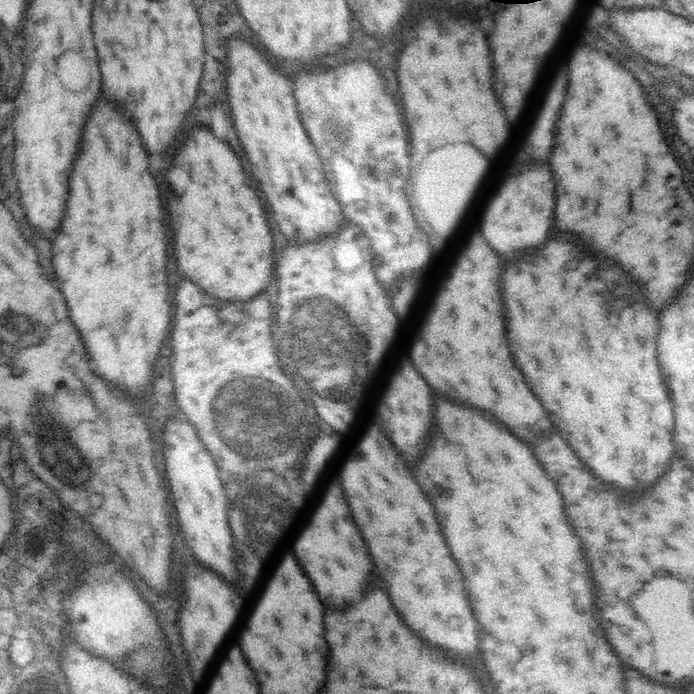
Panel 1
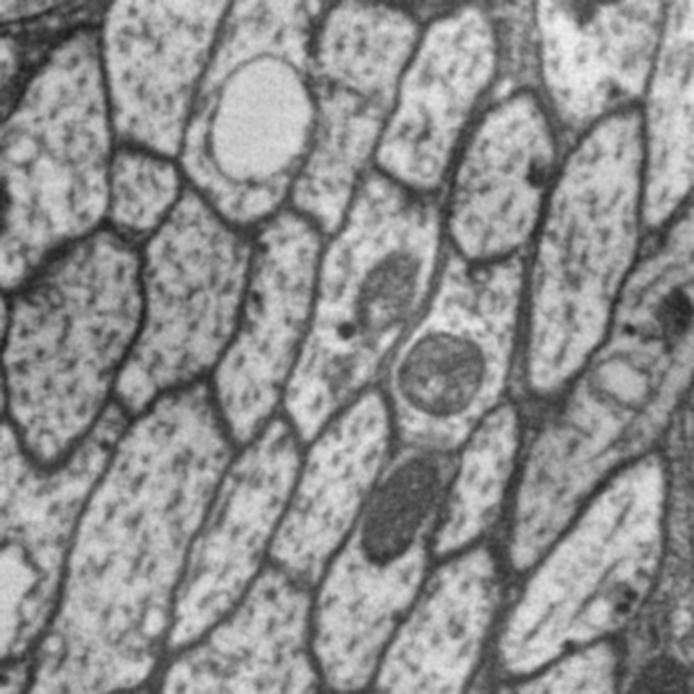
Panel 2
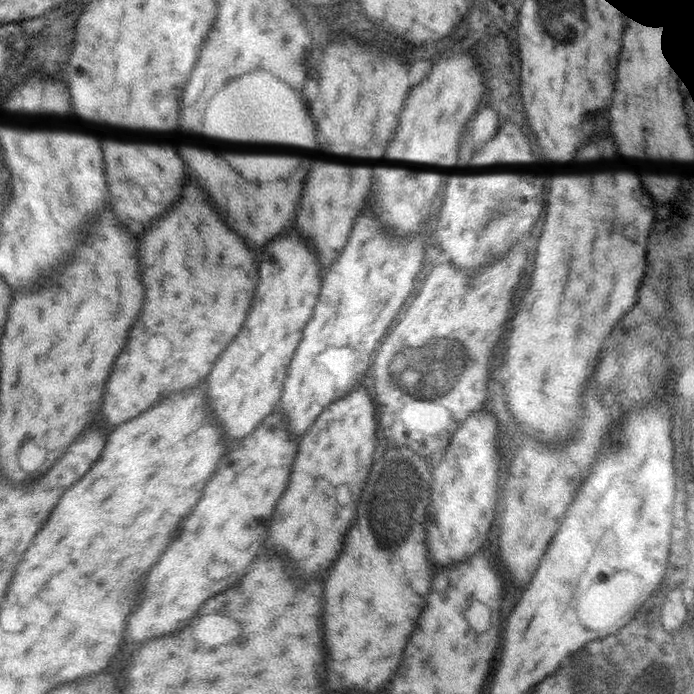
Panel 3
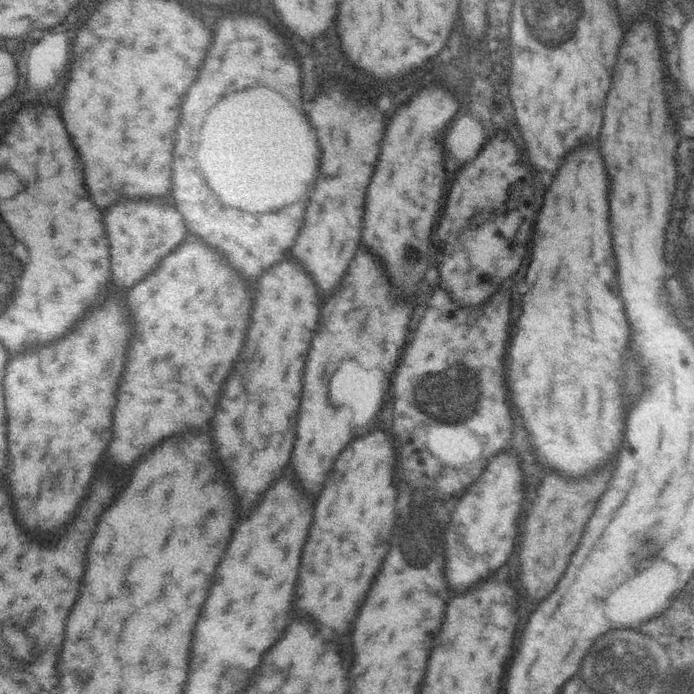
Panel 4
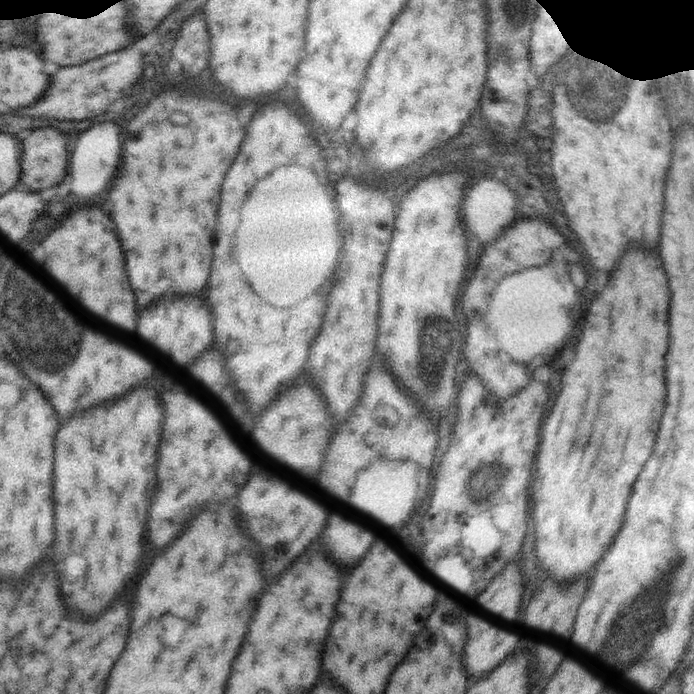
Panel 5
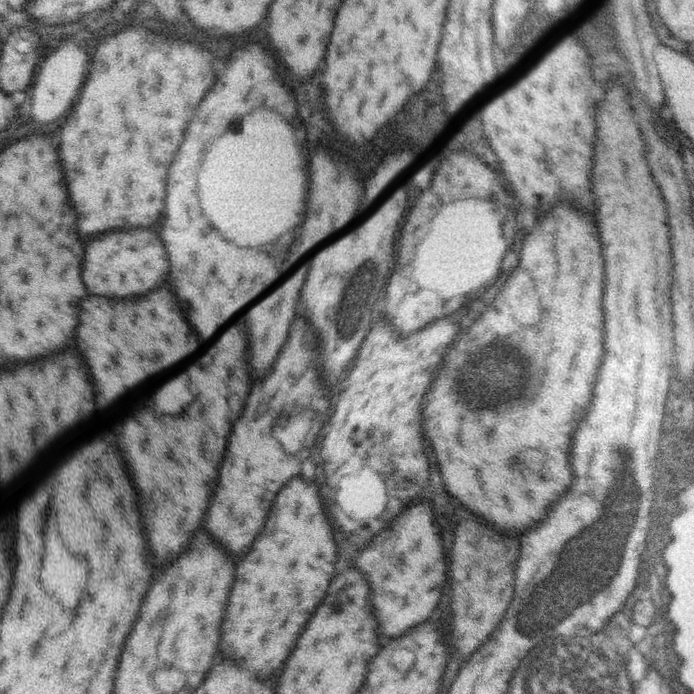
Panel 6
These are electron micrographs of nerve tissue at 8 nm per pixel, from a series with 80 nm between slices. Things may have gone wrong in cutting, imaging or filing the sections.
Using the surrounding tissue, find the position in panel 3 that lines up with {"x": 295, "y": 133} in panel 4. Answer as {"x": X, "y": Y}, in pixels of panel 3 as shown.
{"x": 294, "y": 134}

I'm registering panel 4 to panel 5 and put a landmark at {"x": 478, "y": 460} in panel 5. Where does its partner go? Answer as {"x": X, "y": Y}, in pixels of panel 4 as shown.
{"x": 437, "y": 372}

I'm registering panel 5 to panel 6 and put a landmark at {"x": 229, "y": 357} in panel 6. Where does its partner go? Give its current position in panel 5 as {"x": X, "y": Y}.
{"x": 291, "y": 443}

